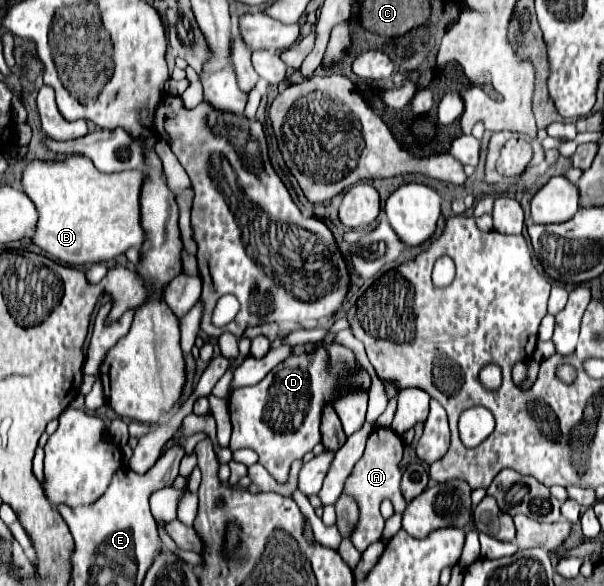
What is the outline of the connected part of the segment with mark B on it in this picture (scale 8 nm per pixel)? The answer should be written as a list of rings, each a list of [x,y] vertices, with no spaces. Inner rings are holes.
[[[73,154],[65,160],[31,160],[27,162],[21,176],[21,190],[31,198],[37,208],[39,220],[31,236],[33,244],[51,254],[55,260],[71,266],[89,266],[95,262],[111,260],[119,254],[125,254],[129,248],[139,248],[145,240],[145,232],[139,222],[139,194],[145,174],[141,170],[129,170],[119,174],[99,172],[93,162],[85,156]]]

